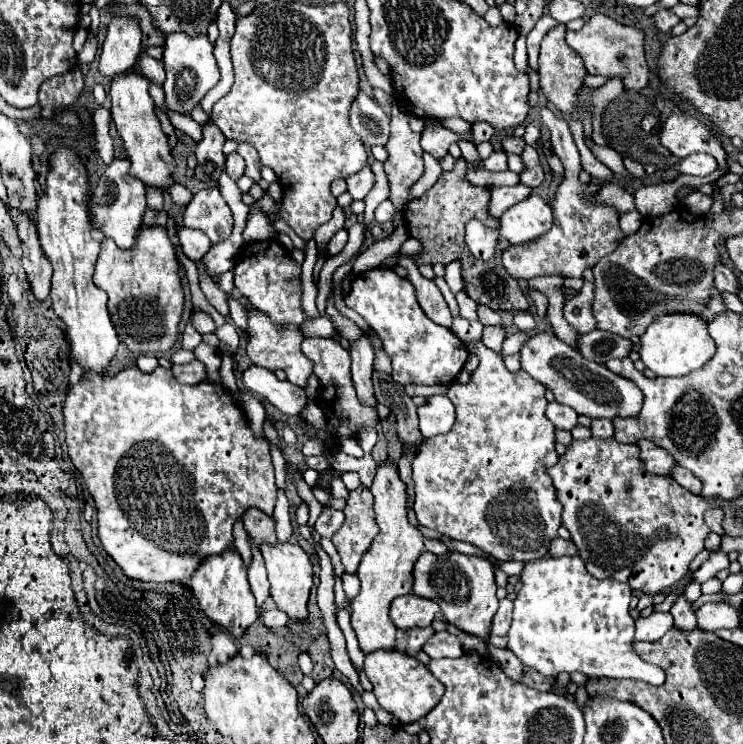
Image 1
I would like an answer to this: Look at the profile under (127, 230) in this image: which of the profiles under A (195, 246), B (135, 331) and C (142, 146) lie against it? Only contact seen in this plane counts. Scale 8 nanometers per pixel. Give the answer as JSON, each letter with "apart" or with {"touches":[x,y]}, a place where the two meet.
{"A":"apart","B":{"touches":[122,247]},"C":{"touches":[132,175]}}

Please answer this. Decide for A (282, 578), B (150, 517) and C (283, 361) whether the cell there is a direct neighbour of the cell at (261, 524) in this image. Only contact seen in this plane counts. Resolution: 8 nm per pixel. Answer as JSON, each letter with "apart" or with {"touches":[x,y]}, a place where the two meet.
{"A":{"touches":[268,544]},"B":{"touches":[258,510]},"C":"apart"}

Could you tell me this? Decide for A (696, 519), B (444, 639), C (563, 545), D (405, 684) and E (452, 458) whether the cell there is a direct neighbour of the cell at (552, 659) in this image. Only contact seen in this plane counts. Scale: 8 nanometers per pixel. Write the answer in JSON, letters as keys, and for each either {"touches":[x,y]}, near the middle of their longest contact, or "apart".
{"A":{"touches":[605,578]},"B":"apart","C":{"touches":[561,556]},"D":"apart","E":{"touches":[538,559]}}

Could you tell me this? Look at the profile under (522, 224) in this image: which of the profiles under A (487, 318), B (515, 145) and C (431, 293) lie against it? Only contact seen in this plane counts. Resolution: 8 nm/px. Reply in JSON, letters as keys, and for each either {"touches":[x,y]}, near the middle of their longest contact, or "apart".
{"A":"apart","B":"apart","C":"apart"}

